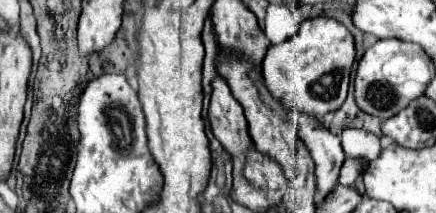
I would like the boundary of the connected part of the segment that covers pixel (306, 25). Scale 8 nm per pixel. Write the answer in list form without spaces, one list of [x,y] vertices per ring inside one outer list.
[[[314,17],[302,21],[298,33],[284,43],[268,47],[262,61],[262,73],[270,93],[284,101],[289,117],[297,109],[304,109],[304,113],[312,113],[314,117],[322,117],[336,111],[344,103],[354,61],[354,35],[334,17]]]

